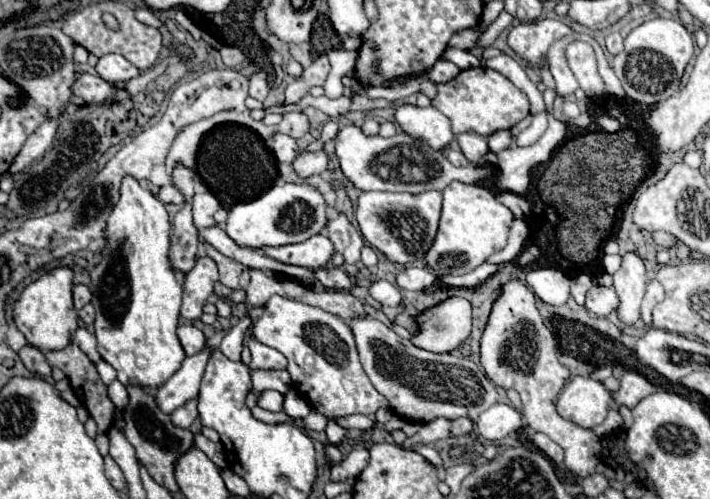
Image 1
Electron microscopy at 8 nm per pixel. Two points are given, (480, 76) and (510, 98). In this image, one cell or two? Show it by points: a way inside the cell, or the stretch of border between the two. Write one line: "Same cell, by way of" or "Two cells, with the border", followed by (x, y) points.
Same cell, by way of (504, 90), (510, 96)

